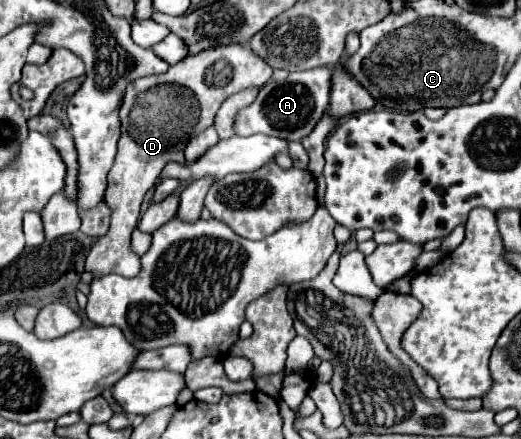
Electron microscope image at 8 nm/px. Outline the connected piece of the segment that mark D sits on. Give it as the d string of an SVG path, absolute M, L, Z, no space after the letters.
M217 46L183 58L175 66L169 66L165 74L141 78L129 84L119 112L121 138L117 144L115 164L109 172L105 196L107 204L113 208L111 228L93 244L85 260L85 272L91 272L93 278L107 274L135 276L139 272L139 256L131 252L129 238L137 228L145 192L157 182L167 162L185 162L185 142L189 142L193 134L199 134L215 124L217 110L227 96L247 88L265 86L271 72L273 68L265 60L257 58L249 46Z

